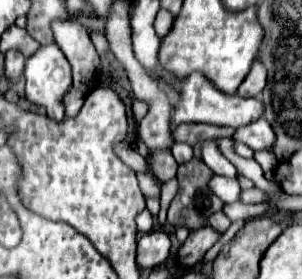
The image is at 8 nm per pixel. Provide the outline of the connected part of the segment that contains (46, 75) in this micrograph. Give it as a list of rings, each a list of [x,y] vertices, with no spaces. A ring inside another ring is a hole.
[[[56,44],[42,46],[26,60],[26,90],[28,102],[44,106],[46,114],[60,122],[64,118],[64,94],[72,86],[72,70]]]

